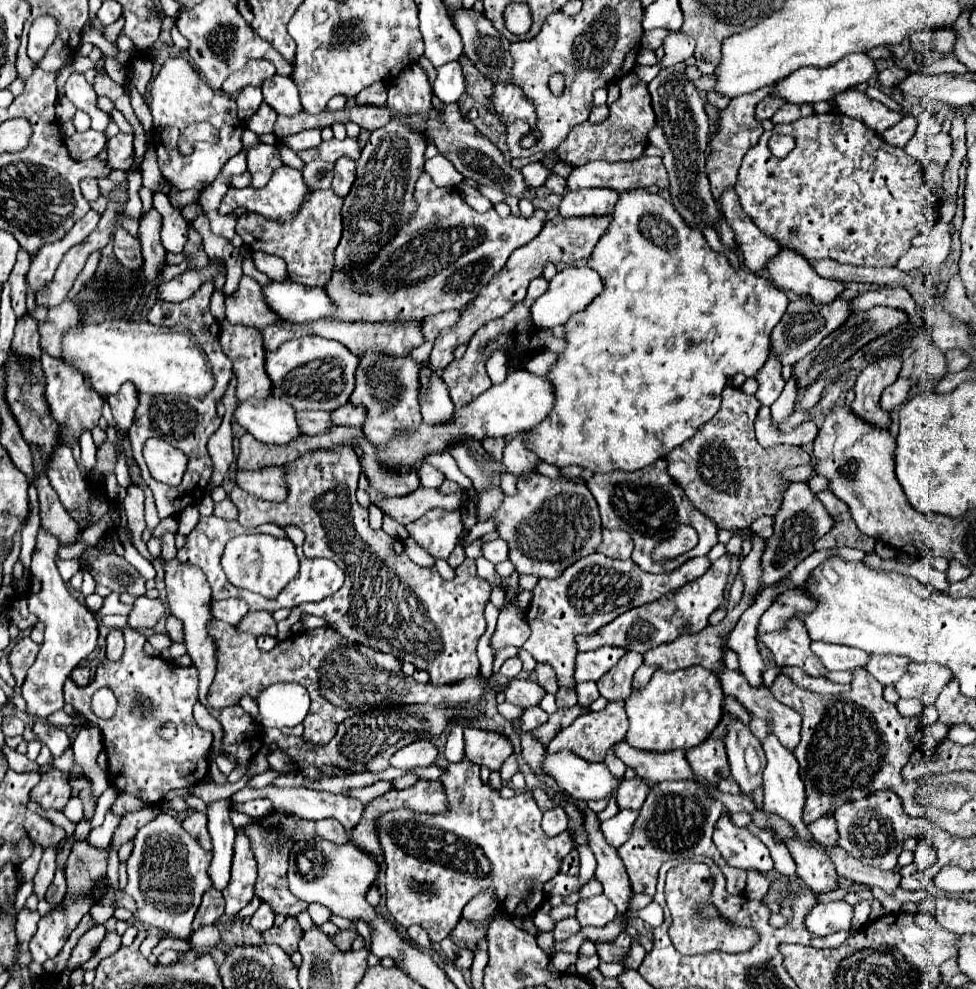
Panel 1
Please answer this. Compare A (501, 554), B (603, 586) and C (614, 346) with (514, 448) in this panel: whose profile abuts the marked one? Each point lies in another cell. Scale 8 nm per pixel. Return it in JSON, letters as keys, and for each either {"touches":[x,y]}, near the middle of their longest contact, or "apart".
{"A":"apart","B":"apart","C":{"touches":[529,451]}}

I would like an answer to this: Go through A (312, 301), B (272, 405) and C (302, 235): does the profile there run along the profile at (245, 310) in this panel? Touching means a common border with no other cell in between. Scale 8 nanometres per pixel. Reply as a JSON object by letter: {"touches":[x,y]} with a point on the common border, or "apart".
{"A":{"touches":[267,306]},"B":"apart","C":"apart"}

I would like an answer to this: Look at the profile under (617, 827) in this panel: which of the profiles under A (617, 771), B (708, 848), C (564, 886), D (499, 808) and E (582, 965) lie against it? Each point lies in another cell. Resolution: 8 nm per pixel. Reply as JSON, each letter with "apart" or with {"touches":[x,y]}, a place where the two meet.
{"A":"apart","B":{"touches":[630,831]},"C":"apart","D":"apart","E":"apart"}

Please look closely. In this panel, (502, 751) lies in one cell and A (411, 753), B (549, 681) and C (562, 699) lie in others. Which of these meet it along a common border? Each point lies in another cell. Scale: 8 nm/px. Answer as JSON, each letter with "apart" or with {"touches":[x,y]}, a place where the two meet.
{"A":"apart","B":"apart","C":"apart"}

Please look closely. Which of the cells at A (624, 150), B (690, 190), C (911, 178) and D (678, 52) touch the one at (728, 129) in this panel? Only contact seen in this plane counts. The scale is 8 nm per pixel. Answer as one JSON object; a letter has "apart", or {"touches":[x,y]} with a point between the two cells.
{"A":"apart","B":{"touches":[706,175]},"C":{"touches":[743,157]},"D":"apart"}

